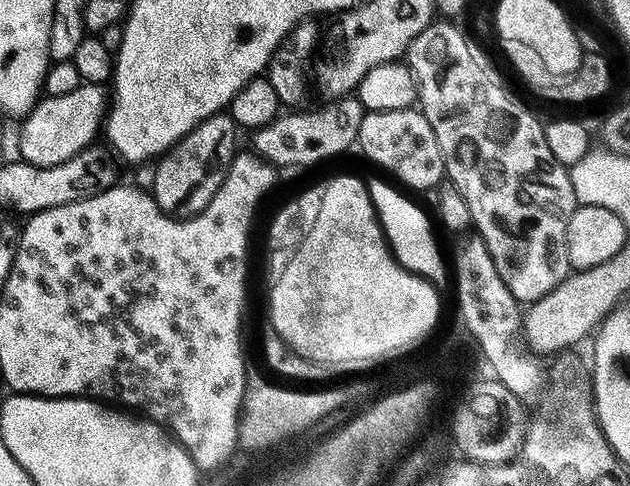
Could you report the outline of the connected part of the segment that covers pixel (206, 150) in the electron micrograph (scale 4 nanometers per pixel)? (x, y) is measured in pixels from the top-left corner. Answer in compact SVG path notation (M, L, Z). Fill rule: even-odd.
M221 112L200 122L182 140L178 140L168 151L155 163L156 175L152 178L150 193L156 199L156 203L165 212L175 212L180 216L199 214L201 210L210 204L213 191L200 190L200 185L208 178L212 165L220 158L224 150L224 141L234 131L234 123L231 113Z

